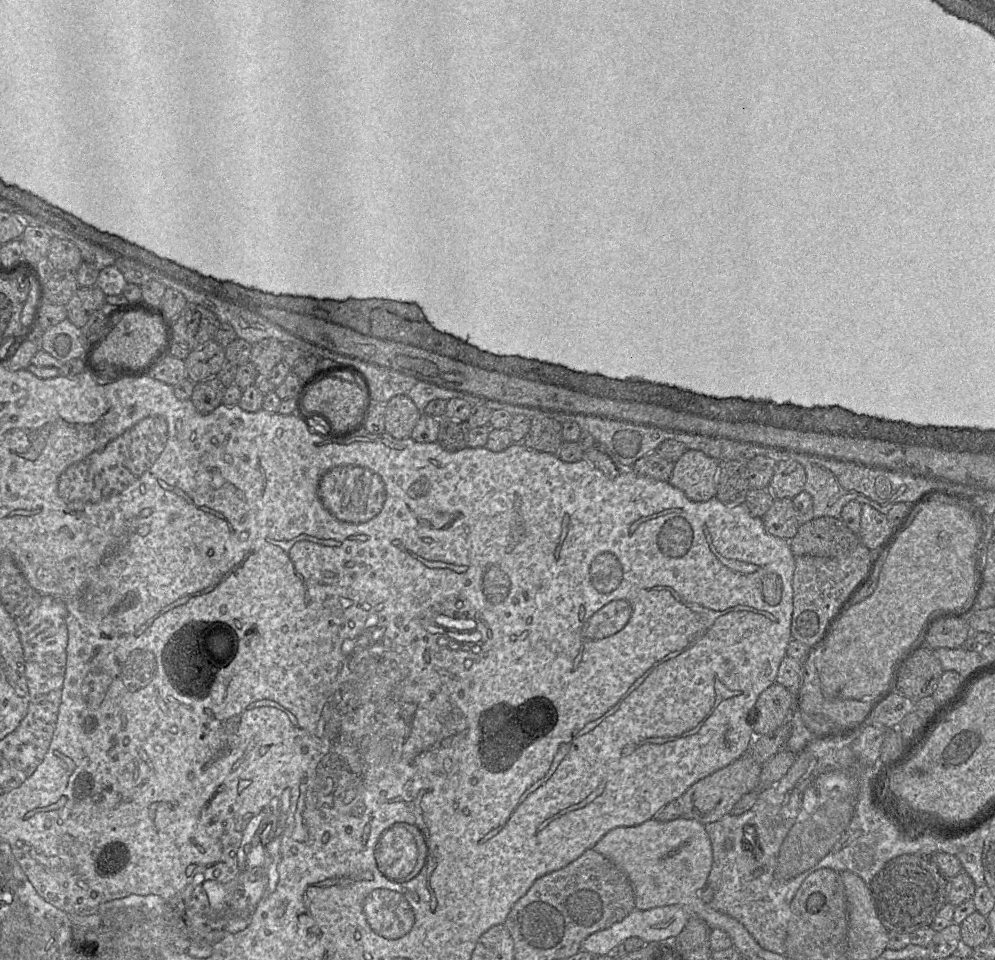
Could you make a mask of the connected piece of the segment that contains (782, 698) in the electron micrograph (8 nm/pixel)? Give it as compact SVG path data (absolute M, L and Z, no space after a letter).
M774 683L758 697L755 719L751 722L754 738L772 733L779 728L792 705L792 695L784 686Z

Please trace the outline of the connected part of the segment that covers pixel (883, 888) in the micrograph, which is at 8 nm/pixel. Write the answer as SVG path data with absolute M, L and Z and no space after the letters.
M903 854L888 861L870 882L877 915L888 931L910 934L920 928L930 927L940 909L947 903L950 879L934 862L933 855Z

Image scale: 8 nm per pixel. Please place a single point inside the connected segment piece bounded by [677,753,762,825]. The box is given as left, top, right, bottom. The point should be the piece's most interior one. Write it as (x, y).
(708, 800)

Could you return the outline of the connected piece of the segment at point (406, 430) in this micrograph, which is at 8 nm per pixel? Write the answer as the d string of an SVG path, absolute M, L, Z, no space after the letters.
M399 395L390 398L384 412L384 434L395 439L409 438L420 411L405 396Z

